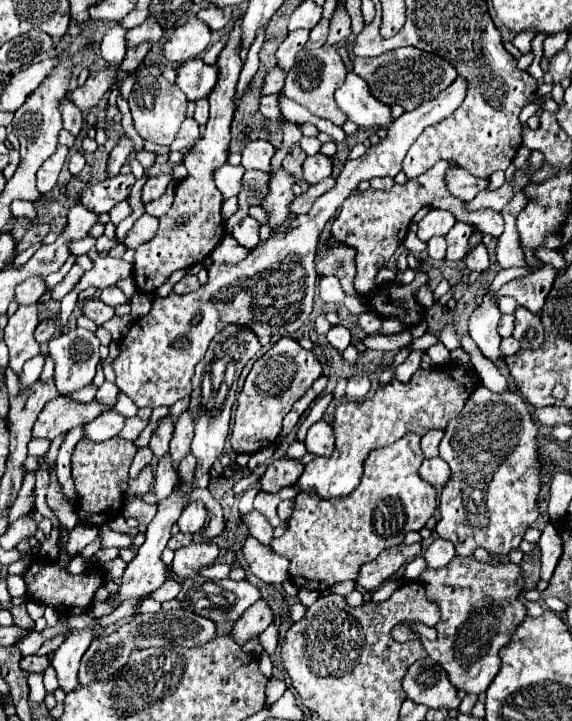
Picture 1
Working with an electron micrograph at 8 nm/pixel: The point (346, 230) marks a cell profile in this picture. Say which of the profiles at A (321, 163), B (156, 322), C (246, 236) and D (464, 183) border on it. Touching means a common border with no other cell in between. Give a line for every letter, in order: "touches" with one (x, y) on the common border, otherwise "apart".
A: apart
B: touches (343, 202)
C: apart
D: touches (448, 185)

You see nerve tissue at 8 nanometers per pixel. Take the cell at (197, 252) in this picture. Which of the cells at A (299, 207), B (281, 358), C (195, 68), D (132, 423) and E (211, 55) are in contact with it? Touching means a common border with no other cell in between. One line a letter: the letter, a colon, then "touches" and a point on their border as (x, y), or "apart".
A: apart
B: apart
C: touches (216, 81)
D: apart
E: touches (222, 49)

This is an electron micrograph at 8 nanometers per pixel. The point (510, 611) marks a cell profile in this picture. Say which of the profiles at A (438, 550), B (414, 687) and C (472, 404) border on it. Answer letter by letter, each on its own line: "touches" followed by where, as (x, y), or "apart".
A: touches (441, 568)
B: touches (444, 670)
C: touches (464, 556)

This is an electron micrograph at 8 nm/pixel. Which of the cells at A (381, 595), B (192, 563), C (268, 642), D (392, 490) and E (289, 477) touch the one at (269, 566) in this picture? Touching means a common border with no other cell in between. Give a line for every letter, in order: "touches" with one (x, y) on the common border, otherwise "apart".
A: apart
B: apart
C: apart
D: touches (285, 557)
E: apart

